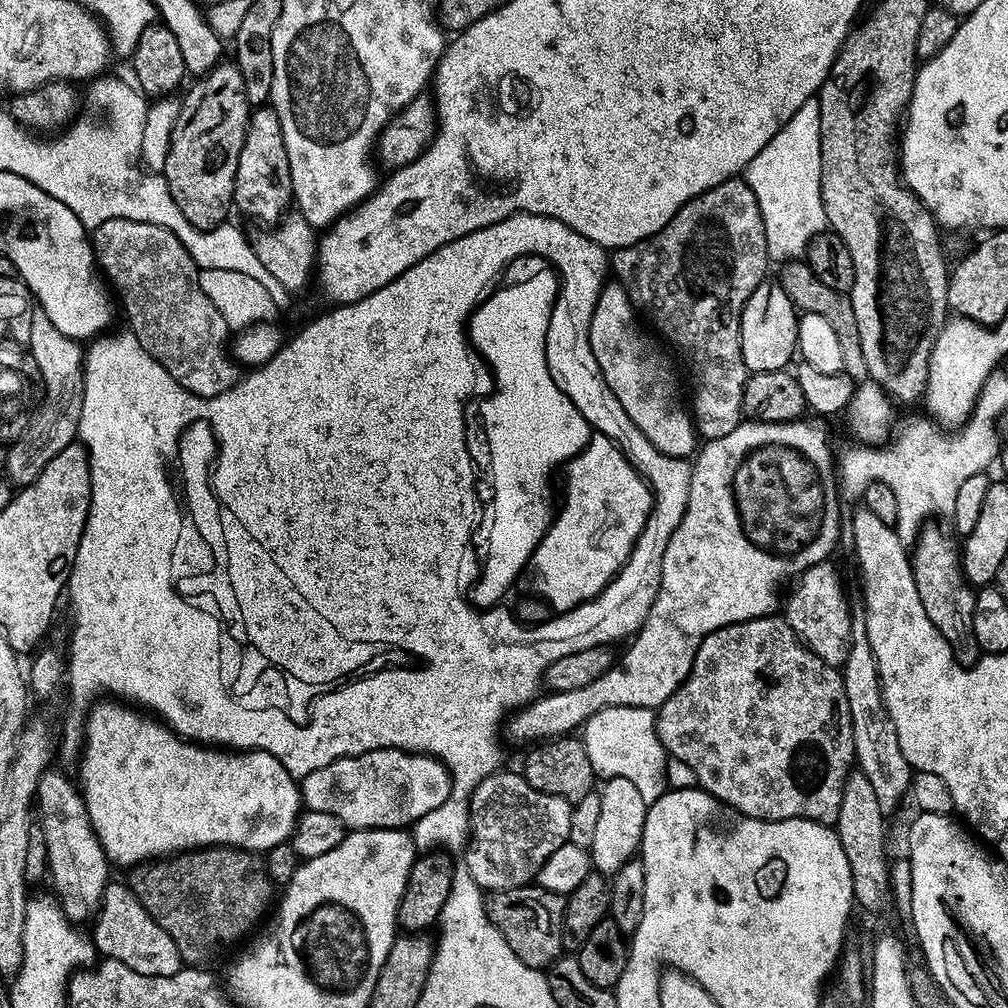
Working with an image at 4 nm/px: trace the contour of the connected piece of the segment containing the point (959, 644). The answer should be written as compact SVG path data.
M929 526L921 528L910 552L913 576L923 612L928 615L930 622L934 622L934 626L938 626L938 630L952 647L952 653L956 655L958 663L971 666L982 655L974 638L976 592L965 581L964 571L960 568L961 549L958 547L957 537L949 532Z

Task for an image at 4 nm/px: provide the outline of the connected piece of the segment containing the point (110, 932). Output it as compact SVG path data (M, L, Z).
M109 883L104 889L104 898L94 920L94 943L101 957L122 962L130 966L130 970L138 970L138 974L147 976L173 976L180 971L182 961L178 946L174 946L174 938L170 938L170 934L166 934L166 930L162 930L154 918L150 918L146 906L138 902L127 883Z

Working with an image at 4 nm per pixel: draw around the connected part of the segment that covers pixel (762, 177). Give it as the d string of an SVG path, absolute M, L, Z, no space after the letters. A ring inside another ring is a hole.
M811 96L795 112L790 122L751 159L744 171L744 179L754 192L762 219L762 238L767 256L785 264L799 259L815 236L827 229L824 203L821 198L821 104L819 97Z

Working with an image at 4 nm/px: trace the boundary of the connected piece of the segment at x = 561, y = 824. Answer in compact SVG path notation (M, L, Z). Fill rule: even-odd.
M501 770L488 776L472 792L469 801L470 835L463 853L467 876L474 878L476 885L489 893L531 885L554 850L569 843L573 807L573 801L534 790L519 771Z

